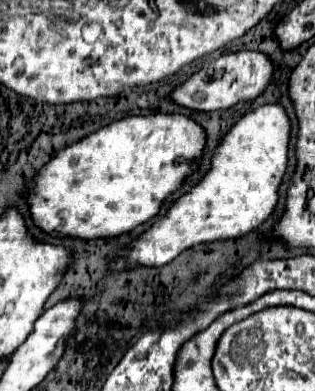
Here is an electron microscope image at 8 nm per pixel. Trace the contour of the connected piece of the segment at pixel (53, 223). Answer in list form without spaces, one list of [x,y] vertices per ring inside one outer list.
[[[148,114],[126,116],[112,122],[98,132],[82,138],[80,142],[60,150],[32,180],[28,192],[30,214],[34,224],[44,232],[56,236],[74,236],[84,240],[114,238],[134,230],[136,226],[152,220],[162,202],[182,188],[188,176],[192,176],[190,164],[204,156],[206,130],[188,116],[182,114]]]

